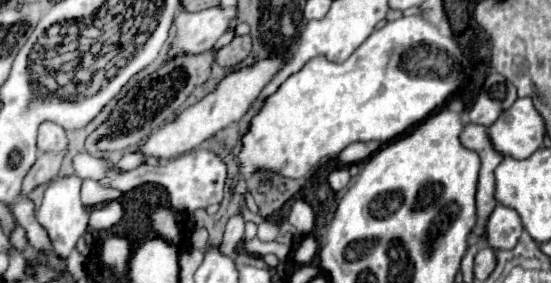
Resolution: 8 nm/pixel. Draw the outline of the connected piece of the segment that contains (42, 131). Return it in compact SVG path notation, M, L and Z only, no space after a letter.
M44 122L38 128L38 150L40 152L58 152L68 146L66 130L54 122Z

